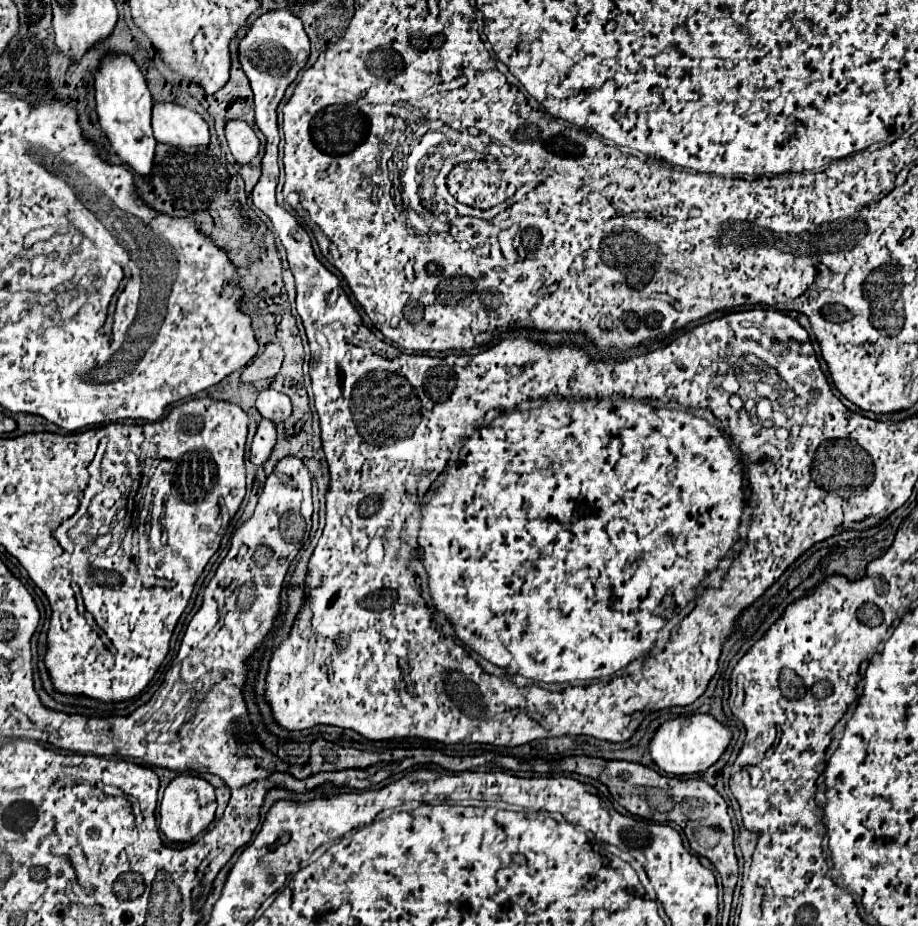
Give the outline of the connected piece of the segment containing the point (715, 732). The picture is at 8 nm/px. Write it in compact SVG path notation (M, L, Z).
M694 714L694 716L680 716L662 724L656 736L650 742L650 754L656 766L666 774L700 774L708 770L728 748L732 740L732 730L712 718L710 714Z

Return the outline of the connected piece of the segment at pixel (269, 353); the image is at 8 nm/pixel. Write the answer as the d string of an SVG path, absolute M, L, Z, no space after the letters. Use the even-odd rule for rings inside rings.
M268 344L264 348L264 352L260 356L256 356L242 372L242 382L256 382L256 380L264 380L264 378L274 378L280 368L282 368L282 360L284 360L284 348L280 344Z

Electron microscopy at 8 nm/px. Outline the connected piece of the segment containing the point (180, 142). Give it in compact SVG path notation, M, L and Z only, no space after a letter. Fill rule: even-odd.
M154 102L152 130L158 142L172 146L200 146L210 140L204 118L194 110L172 102Z

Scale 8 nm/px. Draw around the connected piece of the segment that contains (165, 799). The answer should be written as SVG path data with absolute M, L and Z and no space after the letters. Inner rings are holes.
M180 774L164 790L160 802L160 830L170 840L188 842L210 826L210 822L214 820L214 812L216 812L216 796L212 784L200 776Z

